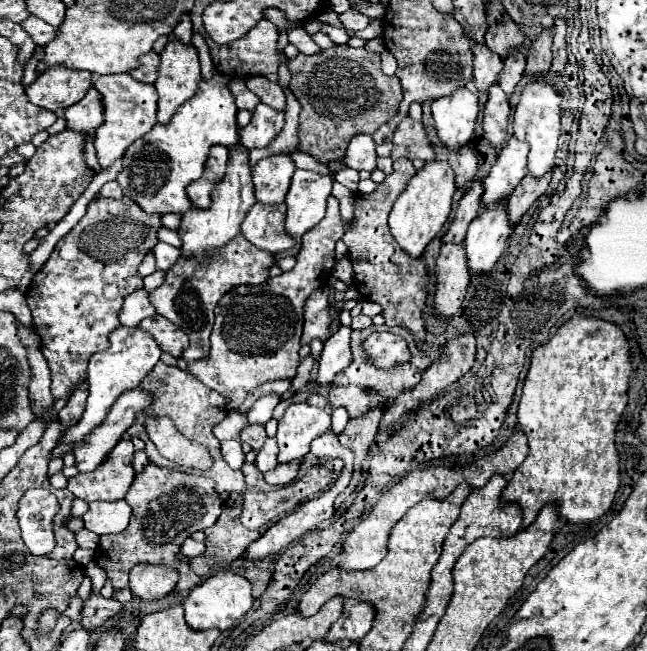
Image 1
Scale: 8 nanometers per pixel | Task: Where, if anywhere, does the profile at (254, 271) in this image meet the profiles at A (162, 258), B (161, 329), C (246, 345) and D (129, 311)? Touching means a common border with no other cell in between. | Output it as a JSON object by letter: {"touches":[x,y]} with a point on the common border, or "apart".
{"A":{"touches":[174,264]},"B":{"touches":[178,327]},"C":{"touches":[214,316]},"D":{"touches":[152,302]}}

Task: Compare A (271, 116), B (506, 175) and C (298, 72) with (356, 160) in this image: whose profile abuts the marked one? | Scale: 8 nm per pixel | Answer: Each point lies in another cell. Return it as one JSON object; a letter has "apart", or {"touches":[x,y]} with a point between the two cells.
{"A":"apart","B":"apart","C":{"touches":[351,139]}}

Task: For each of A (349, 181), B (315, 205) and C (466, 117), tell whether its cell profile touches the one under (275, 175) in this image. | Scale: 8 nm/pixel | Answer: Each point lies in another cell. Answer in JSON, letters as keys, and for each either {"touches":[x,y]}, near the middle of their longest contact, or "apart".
{"A":"apart","B":{"touches":[289,185]},"C":"apart"}

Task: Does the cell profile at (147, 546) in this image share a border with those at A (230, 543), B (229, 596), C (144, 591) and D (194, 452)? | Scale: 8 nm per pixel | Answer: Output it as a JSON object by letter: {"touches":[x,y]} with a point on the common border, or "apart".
{"A":{"touches":[193,570]},"B":{"touches":[197,585]},"C":{"touches":[155,565]},"D":{"touches":[182,468]}}

